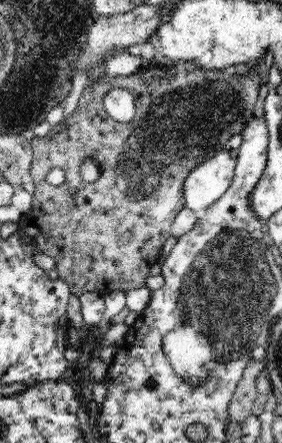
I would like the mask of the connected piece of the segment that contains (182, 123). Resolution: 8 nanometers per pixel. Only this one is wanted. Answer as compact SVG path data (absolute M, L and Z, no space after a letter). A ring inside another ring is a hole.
M189 61L176 62L175 65L161 69L159 66L152 68L139 69L132 75L124 76L118 75L116 77L105 78L97 84L88 84L79 98L78 105L74 113L67 116L65 124L66 127L55 134L55 136L42 141L34 137L30 140L32 146L32 161L30 174L33 183L35 184L35 192L33 195L33 206L16 224L18 229L22 231L24 236L29 236L38 245L41 250L55 259L57 273L59 273L59 280L63 280L69 285L69 292L80 297L83 293L92 293L94 295L105 295L109 292L117 292L119 290L128 291L136 288L143 288L146 281L150 278L149 272L151 267L159 263L159 251L165 246L166 241L172 236L172 225L174 219L186 208L184 196L182 194L182 187L189 172L193 168L199 166L205 160L215 156L217 152L229 148L229 138L239 134L243 128L246 128L247 122L253 118L255 114L255 102L259 100L259 88L261 78L258 77L259 73L256 70L251 70L247 76L241 76L235 71L232 72L219 72L218 70L204 70L195 66L195 63ZM111 88L123 88L128 90L135 97L135 108L133 120L131 122L122 123L113 120L105 107L103 106L103 96L111 90ZM86 159L95 159L99 161L103 167L103 174L97 182L85 182L80 177L81 163ZM53 168L61 168L65 172L65 181L59 186L53 186L45 177Z

